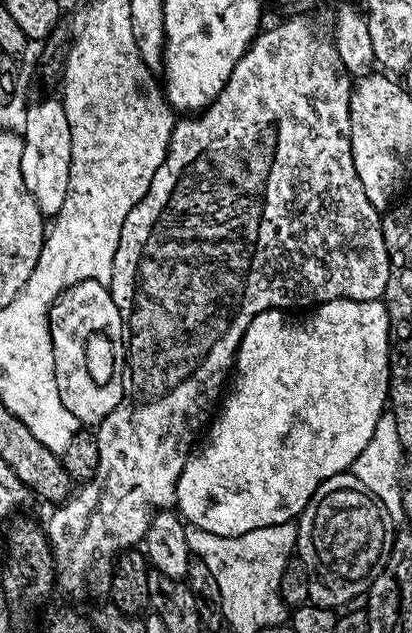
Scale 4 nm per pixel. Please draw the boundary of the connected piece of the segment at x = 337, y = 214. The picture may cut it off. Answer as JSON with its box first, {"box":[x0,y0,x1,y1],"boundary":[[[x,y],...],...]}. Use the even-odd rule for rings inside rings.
{"box":[47,18,389,595],"boundary":[[[308,18],[286,19],[289,19],[286,23],[281,23],[278,27],[266,26],[258,34],[243,53],[243,57],[239,57],[235,69],[231,69],[227,85],[223,85],[221,92],[208,107],[200,113],[178,118],[174,122],[169,152],[163,165],[159,165],[157,172],[151,175],[151,185],[147,193],[139,201],[139,205],[135,205],[135,209],[127,213],[127,221],[123,221],[123,233],[115,249],[113,272],[107,280],[107,286],[115,305],[119,305],[119,313],[127,332],[127,394],[111,414],[96,424],[99,465],[95,473],[88,481],[82,482],[64,503],[52,508],[53,516],[47,522],[49,547],[53,551],[55,583],[69,595],[83,594],[88,583],[93,583],[95,590],[104,592],[113,580],[113,565],[117,556],[122,551],[136,548],[144,540],[149,523],[158,509],[169,509],[176,504],[177,482],[194,450],[193,438],[202,434],[219,403],[219,395],[217,399],[213,391],[226,386],[247,325],[251,325],[251,321],[255,321],[259,313],[278,309],[309,309],[316,304],[336,299],[371,301],[381,299],[385,294],[389,276],[389,254],[381,232],[383,219],[375,205],[367,201],[367,193],[363,193],[363,185],[359,185],[359,173],[355,173],[355,161],[351,157],[349,102],[354,80],[345,70],[332,38],[325,36],[324,39],[321,35],[313,35],[312,25],[305,20]]]}

